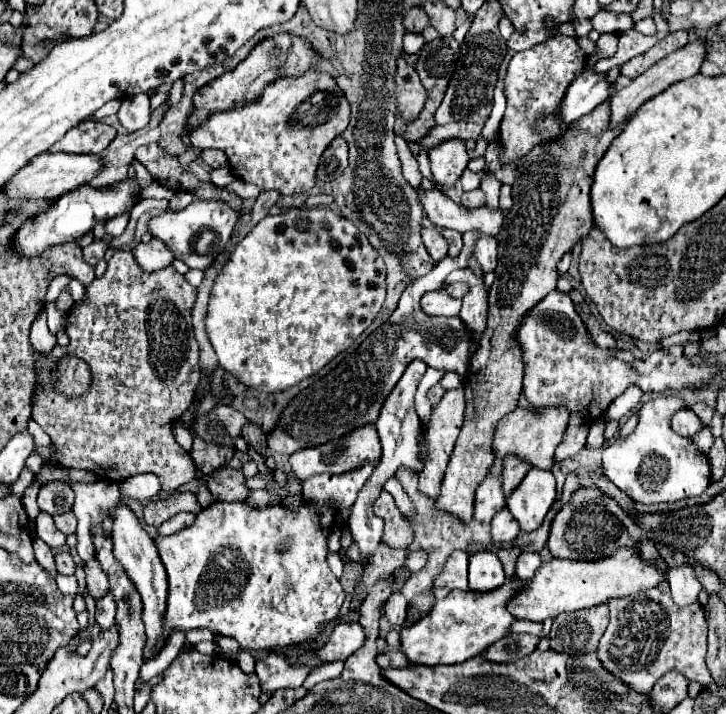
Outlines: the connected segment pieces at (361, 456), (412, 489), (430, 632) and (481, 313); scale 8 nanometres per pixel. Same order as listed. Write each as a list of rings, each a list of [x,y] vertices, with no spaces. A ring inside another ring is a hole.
[[[364,425],[364,427],[356,429],[354,433],[338,439],[338,441],[328,441],[326,445],[302,449],[302,451],[290,455],[290,465],[292,465],[294,477],[300,481],[306,481],[306,479],[320,475],[320,473],[346,473],[350,469],[356,469],[366,459],[378,463],[380,455],[382,455],[382,447],[380,447],[378,433],[376,433],[374,425]]]
[[[402,466],[396,473],[395,477],[401,482],[405,492],[411,499],[415,506],[416,515],[406,517],[412,531],[414,531],[414,541],[404,549],[404,551],[425,550],[428,553],[428,561],[424,568],[420,571],[412,573],[408,580],[401,588],[401,593],[406,597],[409,602],[415,596],[430,590],[433,587],[433,581],[437,575],[442,571],[442,565],[446,563],[446,557],[456,551],[456,549],[466,549],[468,545],[476,545],[480,549],[494,545],[494,541],[490,539],[490,525],[478,523],[478,521],[470,521],[470,523],[462,523],[452,515],[446,515],[442,511],[436,511],[436,499],[426,497],[420,493],[418,489],[418,474],[413,474],[408,468]],[[429,577],[429,578],[428,578]]]
[[[514,575],[510,581],[500,585],[500,589],[486,593],[454,589],[444,601],[438,601],[424,619],[402,629],[402,651],[414,665],[454,665],[484,653],[492,643],[510,631],[516,617],[508,611],[508,603],[512,593],[520,593],[526,585],[528,581]]]
[[[456,269],[454,273],[447,276],[442,289],[457,281],[468,283],[468,293],[462,297],[462,309],[460,319],[466,321],[466,325],[472,329],[472,337],[476,339],[476,347],[480,343],[480,335],[486,329],[486,313],[488,313],[488,289],[484,285],[484,279],[478,277],[470,269]]]

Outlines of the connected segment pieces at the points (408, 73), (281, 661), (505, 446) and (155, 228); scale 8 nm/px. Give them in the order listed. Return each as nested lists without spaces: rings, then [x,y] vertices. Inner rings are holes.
[[[402,53],[402,57],[398,59],[398,71],[396,71],[394,79],[396,79],[398,113],[406,121],[412,121],[414,117],[418,117],[418,113],[424,107],[426,89],[422,87],[420,79],[418,79],[418,73],[414,71],[414,67],[410,67],[406,61],[408,61],[408,55]]]
[[[270,653],[262,661],[256,661],[256,675],[264,691],[300,687],[310,673],[310,665],[290,663],[284,653]]]
[[[516,407],[512,413],[508,413],[494,433],[494,457],[504,461],[506,457],[518,457],[526,461],[530,467],[538,469],[550,469],[554,463],[554,449],[562,441],[562,435],[568,427],[568,413],[566,409],[544,409],[542,413],[536,413],[532,409]]]
[[[194,201],[194,203],[190,203],[188,207],[184,207],[180,211],[164,211],[162,215],[152,217],[148,221],[148,233],[154,239],[162,239],[162,243],[174,253],[174,257],[182,259],[188,267],[206,269],[214,261],[214,255],[218,251],[226,249],[226,243],[228,243],[228,239],[232,235],[232,229],[234,229],[238,217],[240,217],[240,213],[234,213],[234,209],[230,209],[224,201]]]

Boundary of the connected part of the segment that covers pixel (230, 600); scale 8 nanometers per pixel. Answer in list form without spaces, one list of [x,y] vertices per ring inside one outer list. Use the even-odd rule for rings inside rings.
[[[216,501],[212,503],[210,507],[202,509],[194,523],[174,535],[168,535],[168,537],[156,537],[154,543],[158,547],[158,553],[160,553],[160,559],[166,567],[166,573],[168,573],[168,605],[166,605],[166,615],[164,615],[164,639],[162,639],[162,645],[164,641],[168,639],[168,635],[172,631],[188,631],[188,629],[194,629],[194,627],[206,627],[218,635],[228,635],[228,637],[234,637],[242,649],[246,651],[272,651],[272,649],[280,649],[280,647],[290,647],[290,645],[300,645],[300,643],[306,643],[306,641],[316,641],[318,635],[322,633],[322,629],[334,621],[338,617],[338,611],[344,603],[344,589],[340,585],[340,581],[334,577],[334,573],[330,571],[328,563],[326,563],[326,555],[328,555],[328,545],[326,545],[326,537],[328,537],[328,531],[330,531],[330,525],[334,521],[334,515],[336,511],[332,507],[320,507],[316,503],[304,503],[298,511],[288,511],[284,509],[282,505],[274,505],[274,507],[262,507],[262,509],[250,509],[244,501],[238,501],[238,503],[226,503],[226,501]]]

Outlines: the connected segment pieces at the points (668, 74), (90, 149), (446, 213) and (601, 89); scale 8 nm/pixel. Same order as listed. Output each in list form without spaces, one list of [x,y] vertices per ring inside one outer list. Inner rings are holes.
[[[692,41],[692,43],[688,43],[686,47],[682,47],[682,49],[678,49],[678,51],[674,51],[674,53],[670,53],[670,55],[666,55],[664,59],[660,59],[654,67],[650,67],[646,73],[642,73],[642,75],[638,75],[636,79],[632,79],[632,83],[628,85],[628,87],[624,87],[622,91],[618,91],[616,95],[614,95],[614,99],[612,99],[612,127],[616,127],[620,121],[624,121],[624,119],[630,119],[634,113],[636,113],[636,109],[644,103],[644,101],[648,101],[650,97],[654,97],[654,95],[658,95],[658,93],[662,93],[664,89],[668,89],[672,83],[678,83],[678,81],[682,81],[682,79],[688,79],[688,77],[694,77],[698,71],[700,71],[700,65],[702,65],[702,61],[704,61],[704,57],[706,57],[706,47],[704,47],[704,43],[702,41]]]
[[[82,121],[70,133],[64,135],[62,141],[58,141],[50,151],[62,151],[62,153],[74,153],[74,155],[86,155],[86,153],[102,153],[110,141],[116,137],[116,129],[100,123],[100,121]]]
[[[416,189],[418,199],[428,215],[428,219],[438,227],[450,227],[460,233],[476,229],[484,235],[496,235],[502,227],[502,211],[490,211],[488,207],[466,209],[460,203],[454,203],[448,195],[438,189]]]
[[[586,67],[566,89],[564,99],[560,101],[558,121],[568,125],[588,115],[596,105],[600,105],[608,97],[610,97],[610,83],[606,83],[604,75],[594,73],[592,67]]]

